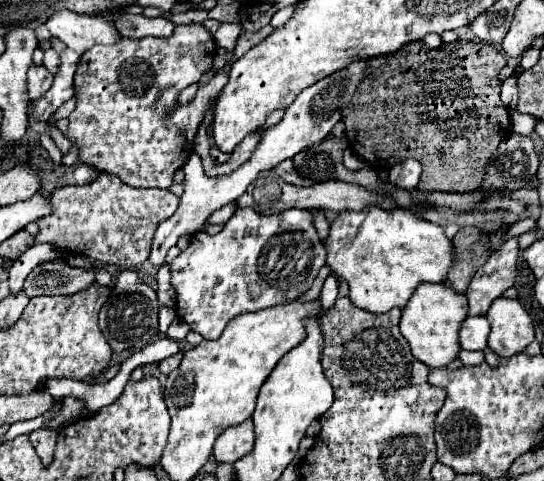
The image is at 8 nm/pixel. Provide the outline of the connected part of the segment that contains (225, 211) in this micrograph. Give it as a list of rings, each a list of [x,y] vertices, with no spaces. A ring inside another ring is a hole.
[[[235,202],[224,205],[222,208],[212,213],[206,223],[200,227],[200,231],[204,231],[208,225],[224,224],[234,214],[235,211]]]

